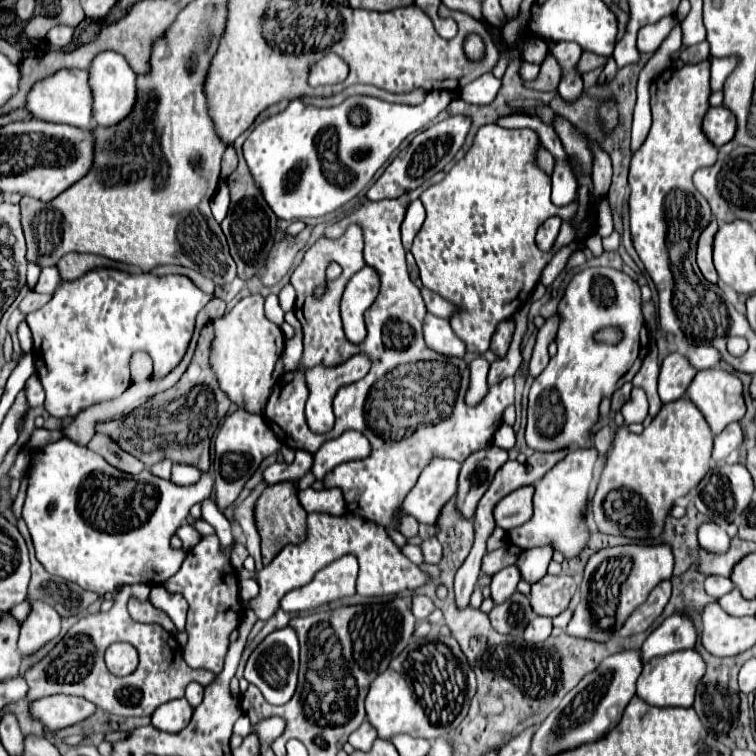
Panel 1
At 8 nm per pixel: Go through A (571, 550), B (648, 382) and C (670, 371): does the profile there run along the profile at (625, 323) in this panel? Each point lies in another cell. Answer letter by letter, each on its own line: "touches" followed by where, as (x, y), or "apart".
A: touches (581, 447)
B: touches (637, 371)
C: apart

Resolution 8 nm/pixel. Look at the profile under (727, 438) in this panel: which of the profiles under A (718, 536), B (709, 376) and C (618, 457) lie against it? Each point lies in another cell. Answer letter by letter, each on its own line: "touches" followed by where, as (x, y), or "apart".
A: apart
B: touches (722, 430)
C: touches (712, 442)

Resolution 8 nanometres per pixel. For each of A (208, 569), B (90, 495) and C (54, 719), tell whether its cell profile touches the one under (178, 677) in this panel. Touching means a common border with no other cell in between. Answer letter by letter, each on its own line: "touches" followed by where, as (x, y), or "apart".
A: touches (193, 667)
B: touches (137, 583)
C: touches (67, 694)

